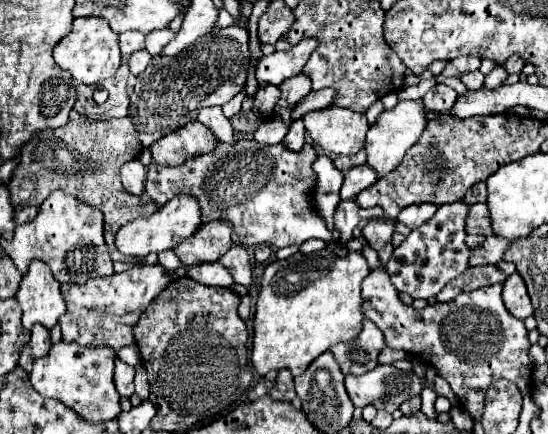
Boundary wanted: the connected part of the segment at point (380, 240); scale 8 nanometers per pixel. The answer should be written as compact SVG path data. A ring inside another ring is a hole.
M384 217L384 219L370 219L370 221L364 225L364 229L362 229L364 239L368 241L368 245L370 245L372 249L378 251L380 261L382 261L384 265L388 263L388 259L390 259L390 255L392 255L392 251L394 251L390 239L392 239L392 235L396 233L396 225L398 225L396 219L386 219L386 217Z

